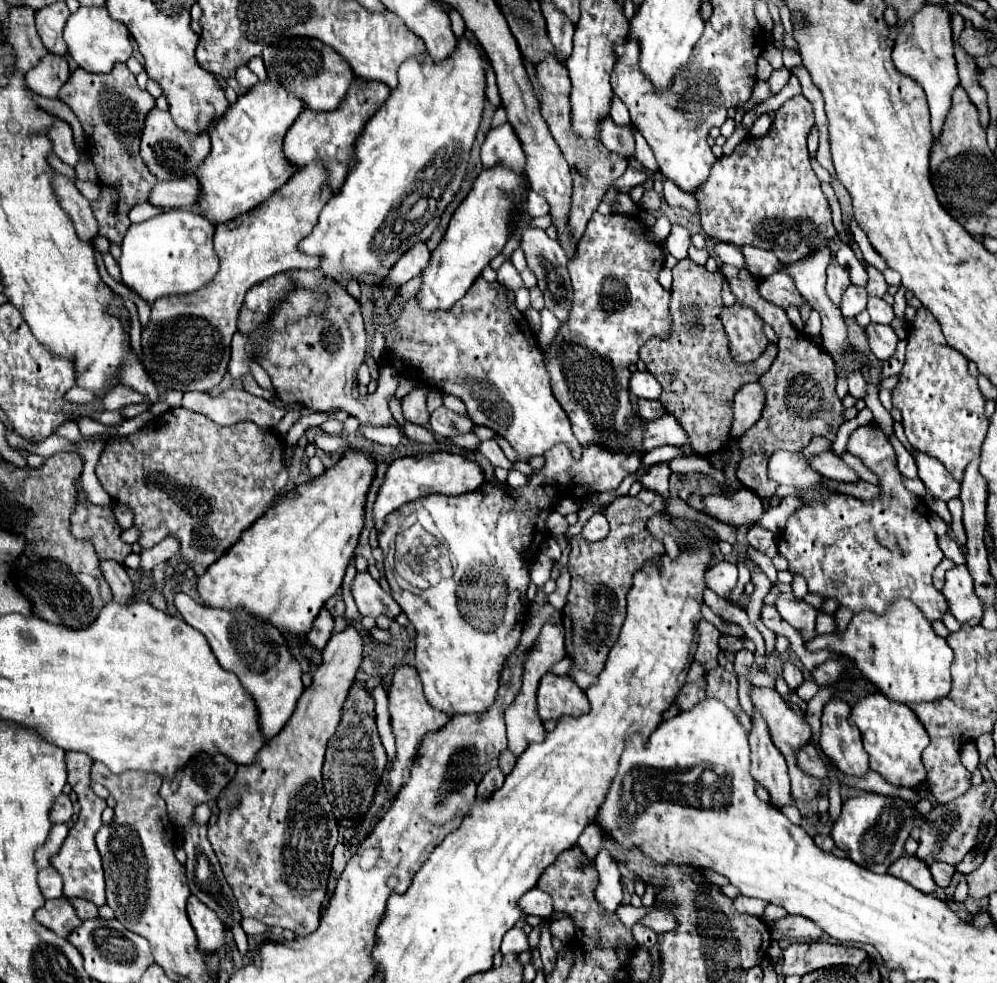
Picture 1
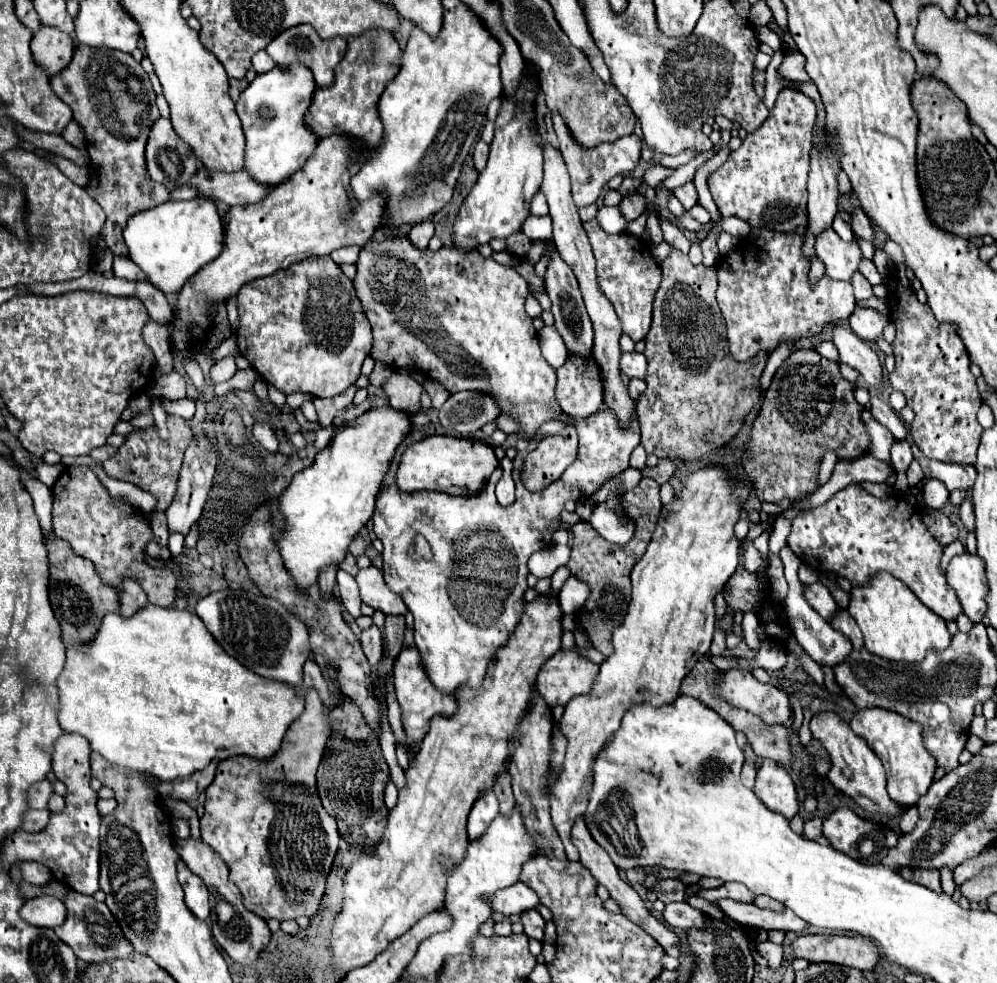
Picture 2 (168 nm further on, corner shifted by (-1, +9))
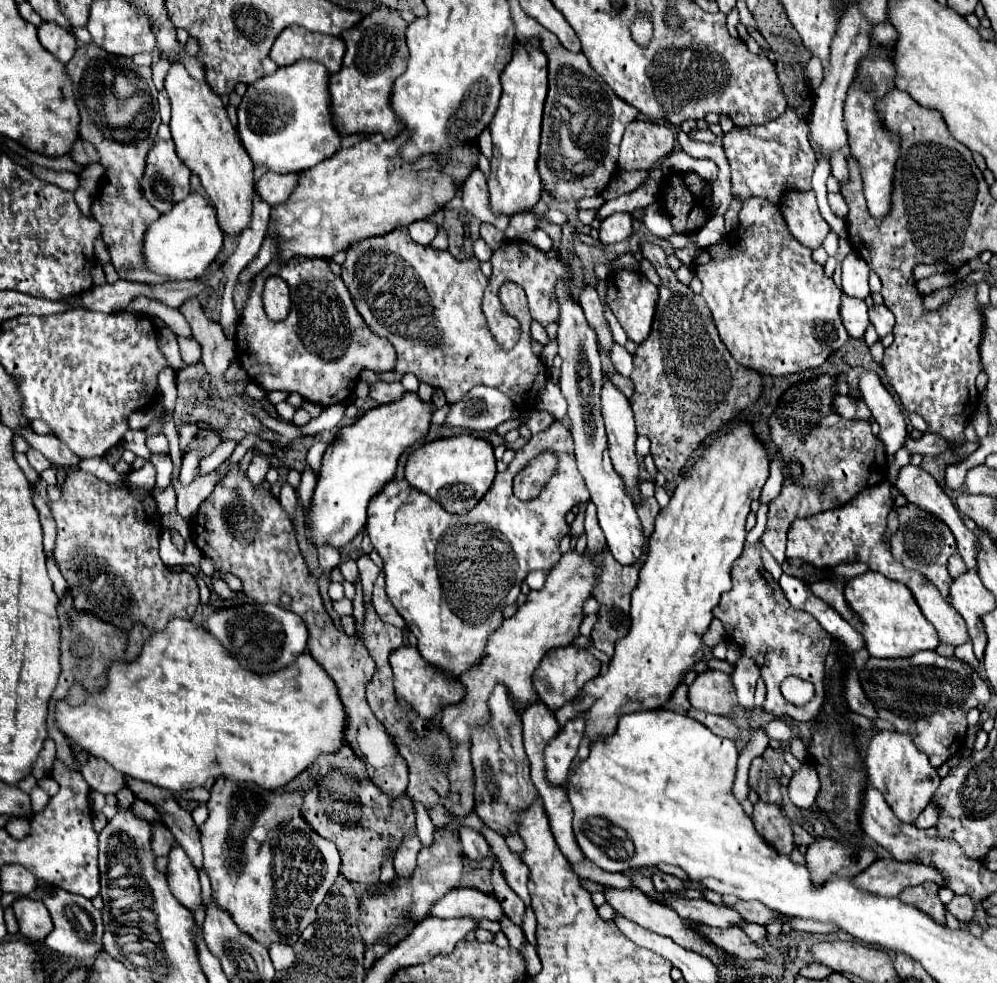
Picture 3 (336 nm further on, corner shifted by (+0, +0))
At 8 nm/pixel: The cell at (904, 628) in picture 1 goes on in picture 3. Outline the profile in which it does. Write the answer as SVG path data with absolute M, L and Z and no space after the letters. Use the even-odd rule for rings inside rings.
M865 572L845 584L845 600L861 620L859 634L875 658L907 658L919 650L935 650L939 646L935 628L921 614L913 594L901 582L889 580L883 574Z

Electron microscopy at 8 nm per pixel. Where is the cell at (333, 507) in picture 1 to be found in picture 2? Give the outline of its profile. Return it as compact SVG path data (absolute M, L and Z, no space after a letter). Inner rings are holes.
M390 405L366 411L350 421L358 425L340 427L328 447L316 455L316 461L296 473L290 487L280 495L280 511L288 527L282 529L276 543L298 587L316 583L322 567L338 567L342 563L350 541L374 513L374 499L394 459L396 447L412 429L410 417L408 411L396 411Z

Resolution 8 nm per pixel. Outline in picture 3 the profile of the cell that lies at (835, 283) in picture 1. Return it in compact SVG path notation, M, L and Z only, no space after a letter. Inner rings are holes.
M787 192L781 202L781 210L791 234L811 250L821 248L829 234L829 226L819 214L815 192Z

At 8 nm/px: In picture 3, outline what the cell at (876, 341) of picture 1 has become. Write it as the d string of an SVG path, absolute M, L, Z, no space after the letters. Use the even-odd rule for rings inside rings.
M843 294L843 304L841 304L841 318L847 328L850 337L863 338L867 326L869 326L869 316L867 316L867 304L863 300L855 300Z

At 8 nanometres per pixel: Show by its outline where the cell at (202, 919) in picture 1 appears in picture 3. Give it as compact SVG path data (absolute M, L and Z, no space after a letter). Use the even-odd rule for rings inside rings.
M173 844L169 852L167 882L169 882L169 890L177 896L177 900L185 908L189 908L191 912L197 912L203 906L197 868L191 864L189 856L179 844Z

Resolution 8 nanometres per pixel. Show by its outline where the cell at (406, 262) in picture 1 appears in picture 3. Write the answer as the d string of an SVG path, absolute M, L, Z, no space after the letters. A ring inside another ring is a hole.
M425 220L413 222L413 224L409 226L409 236L411 236L411 240L415 240L415 242L419 242L419 244L423 244L423 246L429 246L431 240L435 238L435 234L437 234L437 226L431 224L431 222L425 222Z

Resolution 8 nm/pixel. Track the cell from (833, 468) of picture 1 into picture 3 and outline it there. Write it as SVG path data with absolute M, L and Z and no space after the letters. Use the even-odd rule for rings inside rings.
M905 466L905 468L901 468L899 470L899 474L897 474L897 480L895 480L895 488L907 498L907 502L911 502L911 504L915 504L915 506L919 506L921 510L925 510L925 512L929 512L929 514L933 514L933 516L937 516L939 520L943 520L949 528L951 528L951 532L953 532L953 536L955 536L955 540L959 542L959 554L961 554L961 558L963 558L963 562L967 564L967 568L973 568L973 570L977 570L977 562L975 562L975 548L977 548L977 538L975 538L975 534L973 532L969 532L967 530L967 526L963 524L963 518L961 518L961 514L957 512L957 508L953 506L953 502L951 502L951 496L937 484L937 480L927 472L927 470L923 470L921 466Z

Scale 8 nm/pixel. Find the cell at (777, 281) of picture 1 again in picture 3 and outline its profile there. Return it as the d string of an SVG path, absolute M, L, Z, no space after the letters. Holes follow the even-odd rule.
M751 198L743 204L739 226L719 246L703 248L693 260L693 270L703 282L701 294L713 312L723 344L741 366L753 368L763 376L785 376L821 366L849 338L839 316L841 288L823 274L823 266L813 262L811 250L791 236L779 208L763 198Z

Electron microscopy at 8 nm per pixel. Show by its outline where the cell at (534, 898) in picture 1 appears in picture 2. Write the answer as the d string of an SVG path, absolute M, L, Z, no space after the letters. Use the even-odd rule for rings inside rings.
M518 881L514 885L490 895L486 899L486 903L492 907L494 913L514 915L514 913L534 909L540 903L540 899L536 899L536 893L530 887L526 887L522 881Z

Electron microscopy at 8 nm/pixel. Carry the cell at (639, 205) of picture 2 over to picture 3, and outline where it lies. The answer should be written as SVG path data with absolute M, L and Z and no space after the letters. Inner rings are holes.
M615 212L599 226L599 240L605 244L617 244L633 234L633 218L629 212Z

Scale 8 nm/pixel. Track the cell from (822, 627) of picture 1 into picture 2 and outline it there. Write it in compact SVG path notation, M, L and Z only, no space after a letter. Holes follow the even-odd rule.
M842 609L842 611L838 611L834 617L832 617L832 621L830 621L830 625L832 627L836 627L838 631L842 631L844 635L848 635L848 639L852 641L852 645L854 645L854 649L860 649L862 647L862 635L860 635L860 627L856 625L856 621L848 615L848 611L846 609Z

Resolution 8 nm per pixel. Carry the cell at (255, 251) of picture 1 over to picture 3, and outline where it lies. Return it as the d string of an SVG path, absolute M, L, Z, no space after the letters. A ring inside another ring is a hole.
M401 132L399 136L395 136L391 140L385 140L383 136L377 136L377 134L371 134L371 136L365 134L363 138L359 134L355 134L355 136L349 136L349 144L345 138L341 148L331 158L301 172L299 184L293 190L293 194L283 204L277 204L271 208L267 236L275 238L277 252L273 256L273 260L287 262L293 256L327 260L333 254L347 250L349 244L361 242L365 238L389 234L391 230L395 230L399 226L409 226L411 222L423 220L425 216L443 208L443 204L447 204L453 198L455 188L459 188L463 184L463 180L471 174L471 170L477 166L479 150L475 150L475 146L463 146L463 148L453 150L451 162L447 164L447 168L439 168L439 164L431 156L423 156L415 164L407 164L397 154L399 146L407 138L409 138L407 132Z

